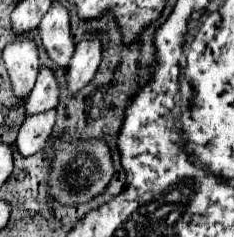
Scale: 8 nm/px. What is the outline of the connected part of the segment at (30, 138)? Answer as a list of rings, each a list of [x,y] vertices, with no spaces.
[[[49,109],[37,115],[29,115],[21,129],[19,129],[19,137],[17,137],[17,151],[27,157],[37,153],[39,149],[43,149],[43,145],[47,143],[53,125],[55,125],[55,113],[57,109]]]

